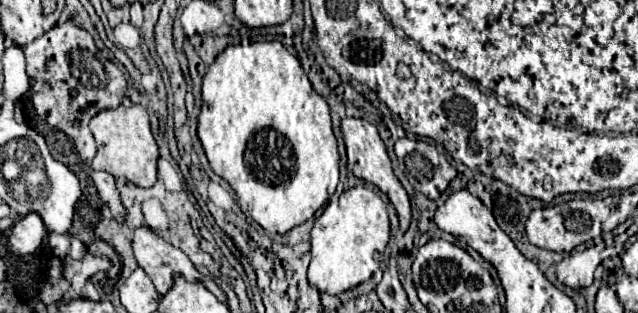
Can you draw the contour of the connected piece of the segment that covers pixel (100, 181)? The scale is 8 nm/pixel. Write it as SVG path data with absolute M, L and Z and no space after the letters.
M92 172L92 180L94 180L96 188L98 188L98 194L100 194L102 202L110 208L114 220L116 220L118 224L124 224L124 220L126 220L126 210L124 210L124 206L122 206L120 192L118 192L118 188L116 188L114 176L108 174L108 172Z

